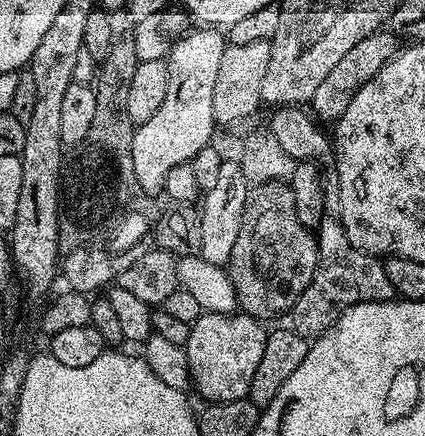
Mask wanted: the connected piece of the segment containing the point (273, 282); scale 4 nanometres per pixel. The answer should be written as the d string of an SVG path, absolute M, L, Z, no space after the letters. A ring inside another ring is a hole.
M289 182L263 183L249 192L240 237L228 264L238 307L259 321L293 312L295 301L308 289L318 268L315 232L296 217L296 201Z

